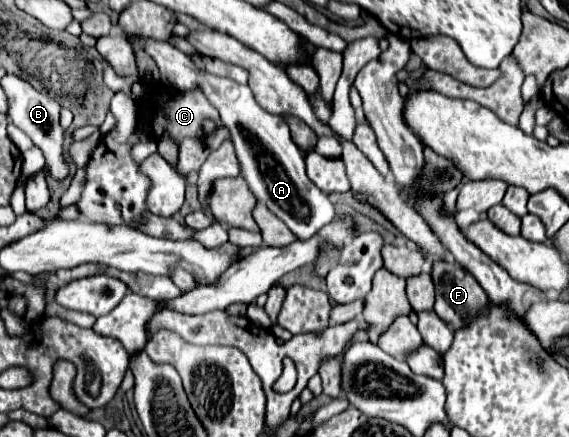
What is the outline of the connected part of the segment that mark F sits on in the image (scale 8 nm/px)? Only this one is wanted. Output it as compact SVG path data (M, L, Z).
M437 260L431 266L431 278L437 290L437 300L435 300L435 312L453 326L453 330L469 324L469 318L473 318L477 312L481 312L487 304L487 294L485 290L479 286L479 282L457 262L453 260Z

